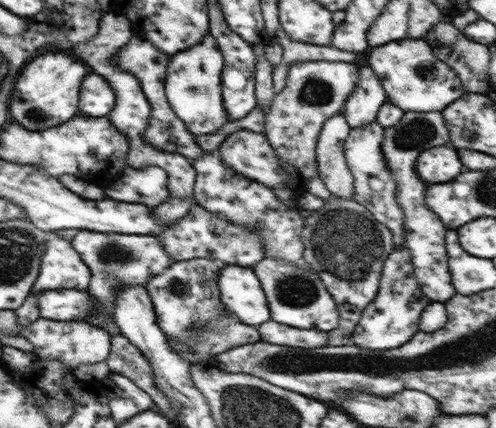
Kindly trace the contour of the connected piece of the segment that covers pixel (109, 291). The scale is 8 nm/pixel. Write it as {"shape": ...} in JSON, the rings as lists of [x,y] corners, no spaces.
{"shape":[[[79,230],[71,239],[71,244],[90,268],[92,277],[87,290],[97,302],[95,313],[89,313],[87,322],[91,326],[105,329],[107,318],[114,316],[117,286],[146,286],[151,276],[161,274],[175,259],[167,253],[159,238],[154,235],[99,233],[92,230]]]}

